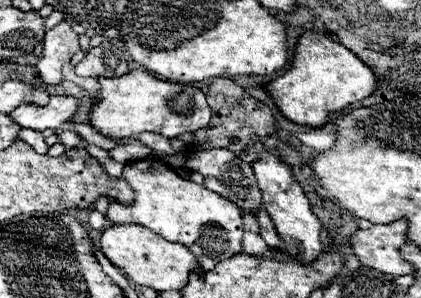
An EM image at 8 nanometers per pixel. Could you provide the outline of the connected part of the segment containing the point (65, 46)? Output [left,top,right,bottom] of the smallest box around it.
[37,20,81,84]

